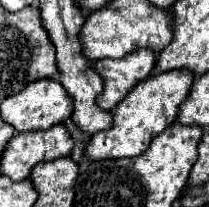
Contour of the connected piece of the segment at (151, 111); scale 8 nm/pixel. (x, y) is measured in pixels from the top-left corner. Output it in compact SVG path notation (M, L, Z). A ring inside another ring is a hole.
M167 71L165 75L155 73L149 79L143 79L135 85L133 91L111 111L113 125L107 131L93 133L89 143L83 149L83 157L89 161L103 161L103 159L117 159L117 157L135 157L141 155L153 137L157 137L165 127L169 127L179 111L181 101L187 97L193 75L189 71Z

